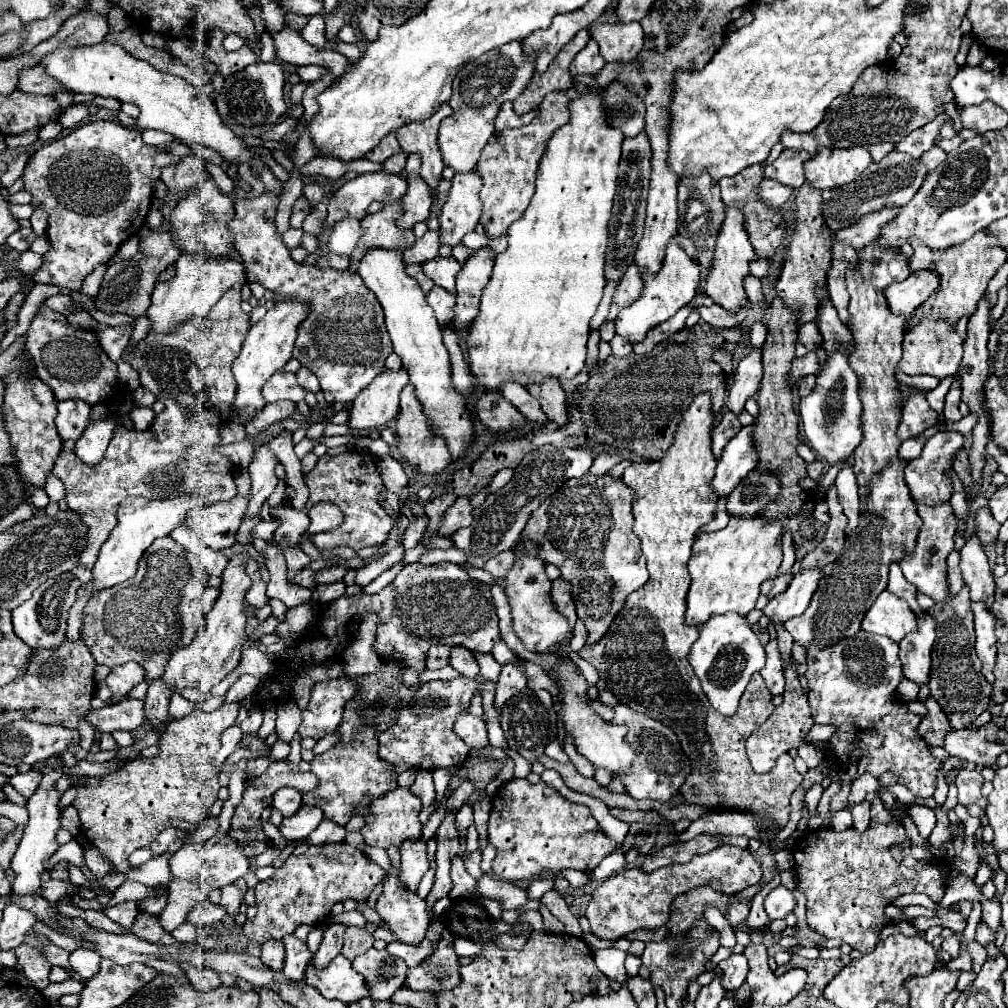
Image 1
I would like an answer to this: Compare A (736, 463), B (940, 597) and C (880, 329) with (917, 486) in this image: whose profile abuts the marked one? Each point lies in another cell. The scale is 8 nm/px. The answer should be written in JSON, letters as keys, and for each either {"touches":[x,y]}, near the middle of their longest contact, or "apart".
{"A":"apart","B":{"touches":[929,504]},"C":{"touches":[907,483]}}

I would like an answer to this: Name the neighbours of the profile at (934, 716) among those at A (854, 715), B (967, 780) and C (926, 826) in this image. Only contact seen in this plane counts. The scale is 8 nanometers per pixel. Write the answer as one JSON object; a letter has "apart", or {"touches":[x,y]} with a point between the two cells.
{"A":{"touches":[917,732]},"B":"apart","C":"apart"}

